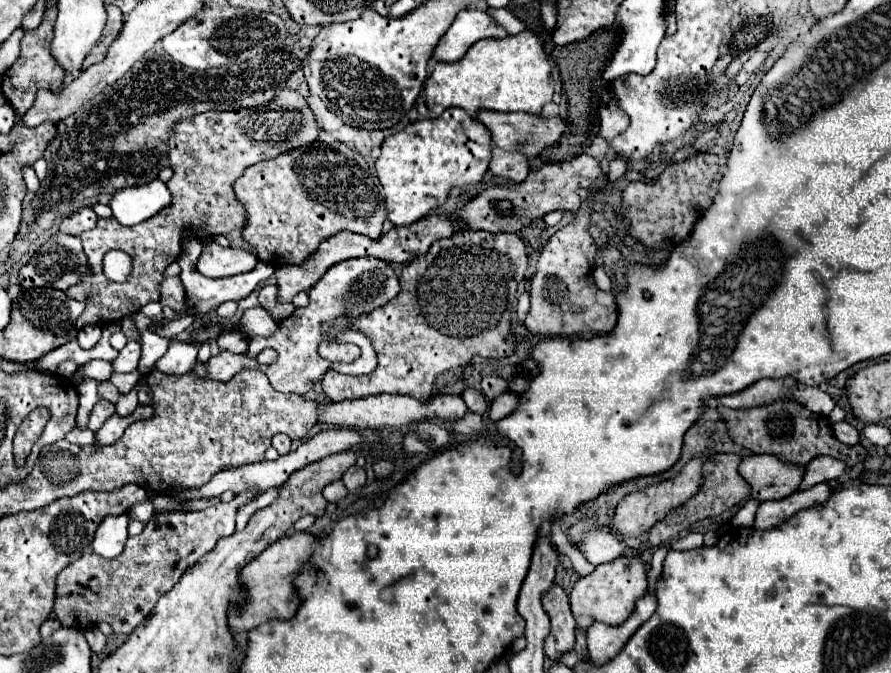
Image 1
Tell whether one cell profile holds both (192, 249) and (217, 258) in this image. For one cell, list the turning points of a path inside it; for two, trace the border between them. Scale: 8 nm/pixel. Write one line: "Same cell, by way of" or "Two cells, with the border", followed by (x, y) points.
Two cells, with the border (204, 244), (202, 254), (197, 262), (197, 268), (206, 277), (219, 279), (249, 273), (252, 272), (252, 269), (256, 268), (258, 260)

